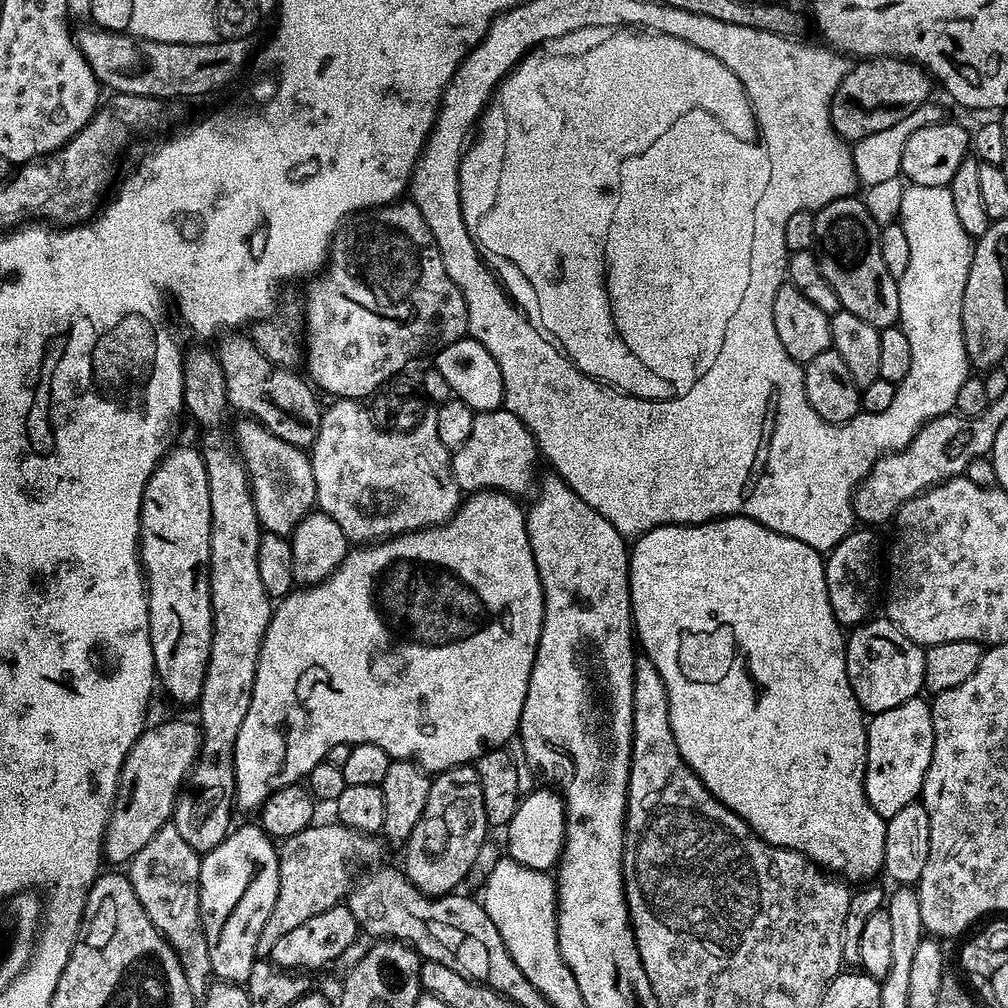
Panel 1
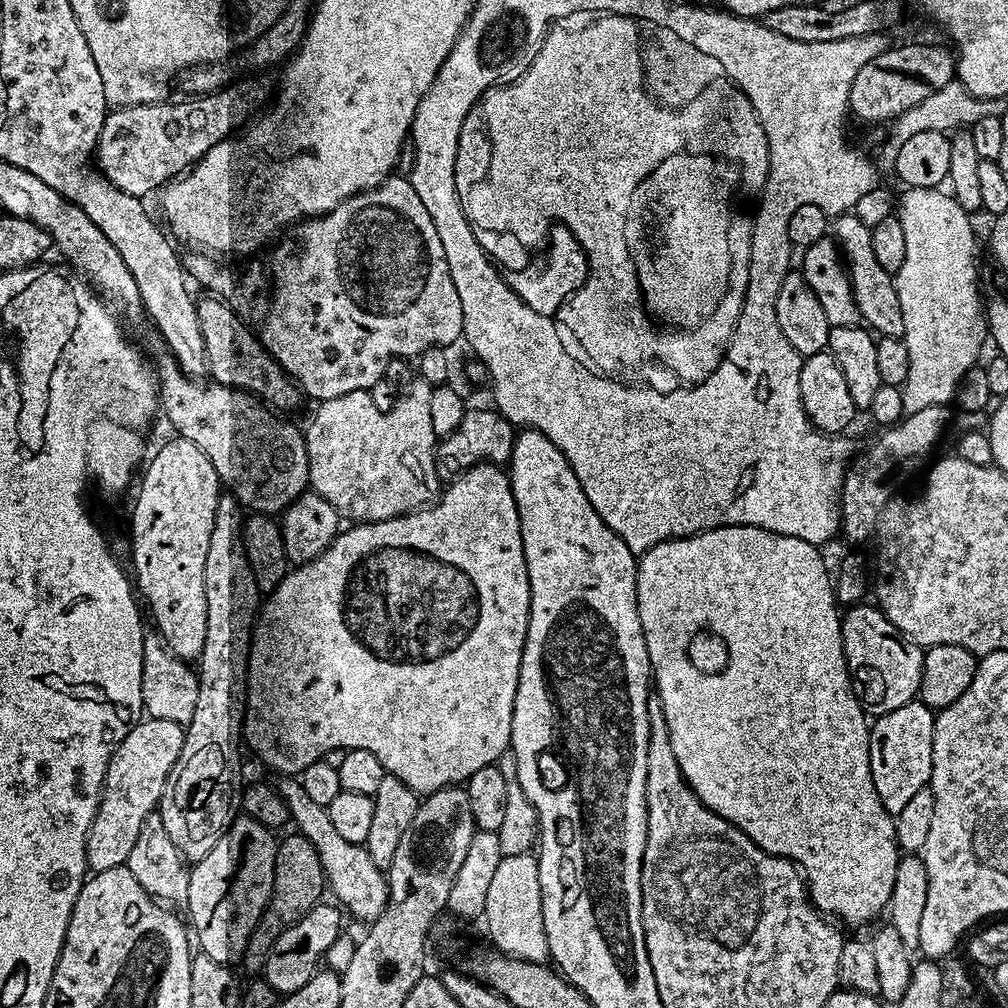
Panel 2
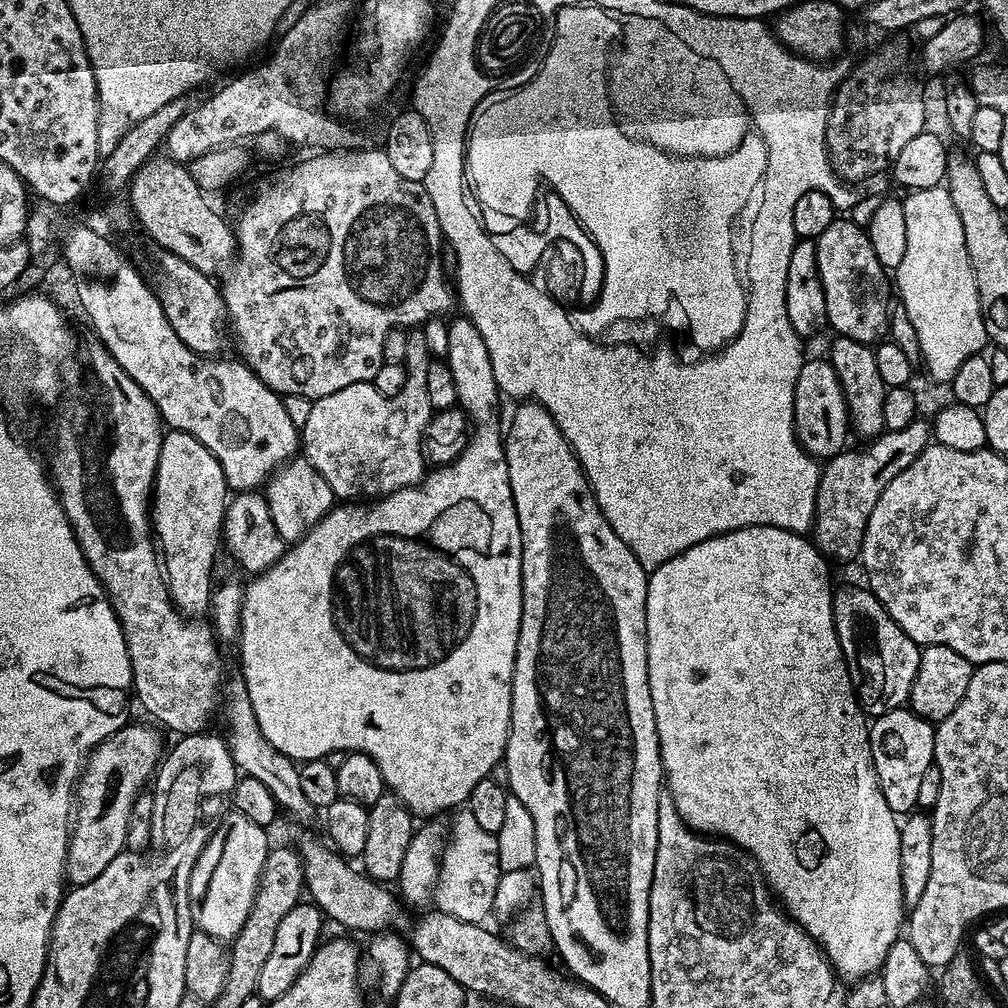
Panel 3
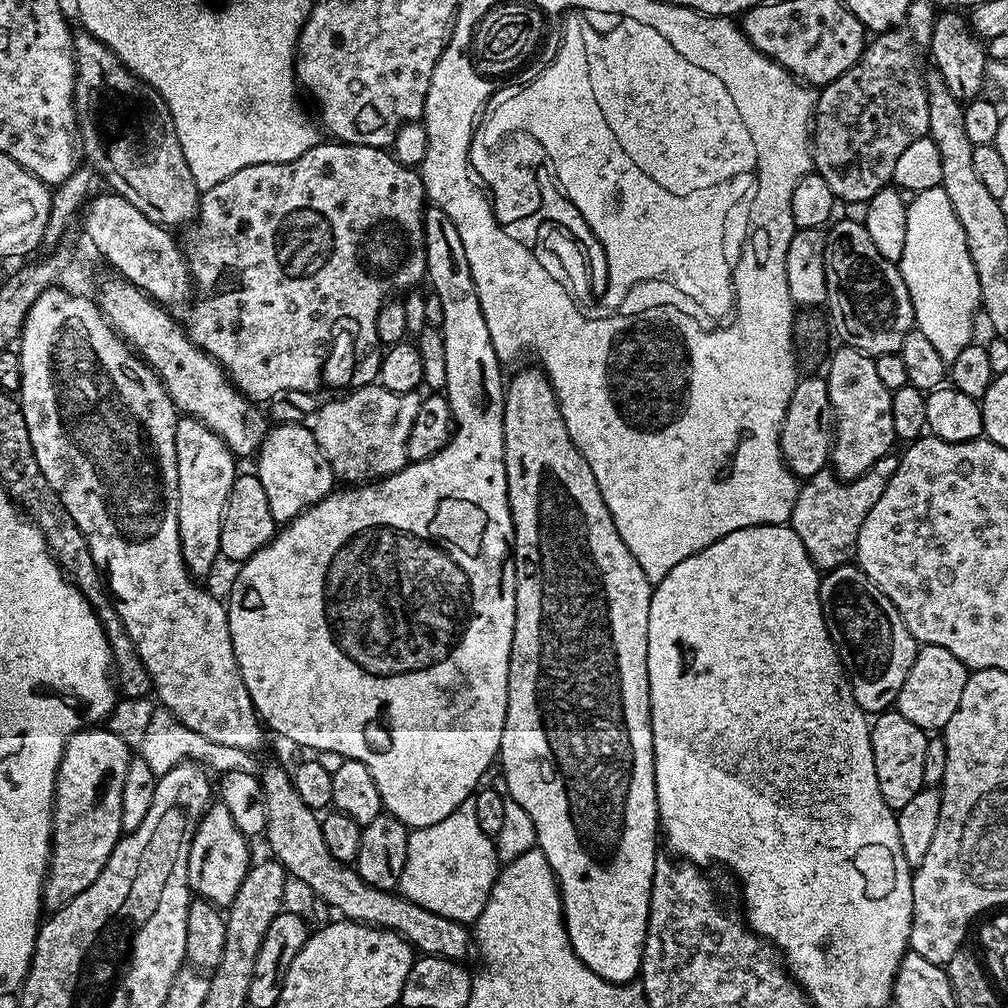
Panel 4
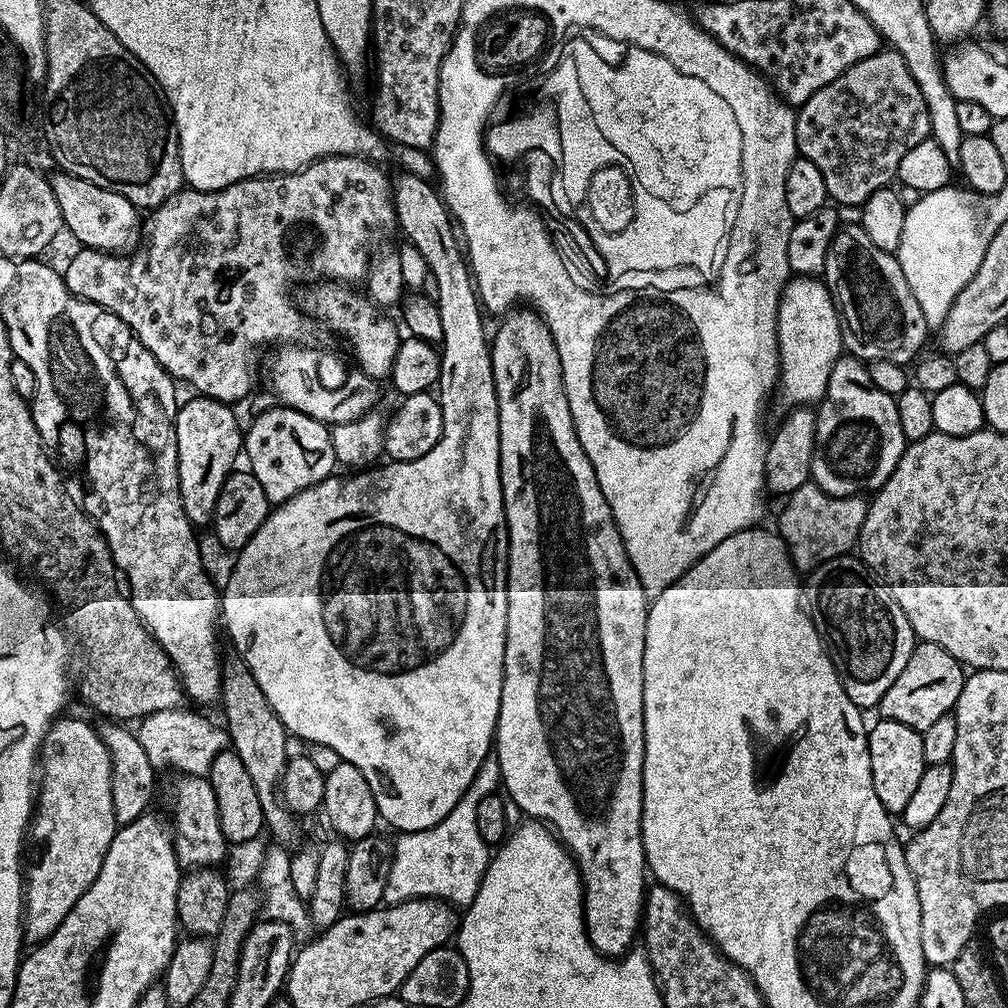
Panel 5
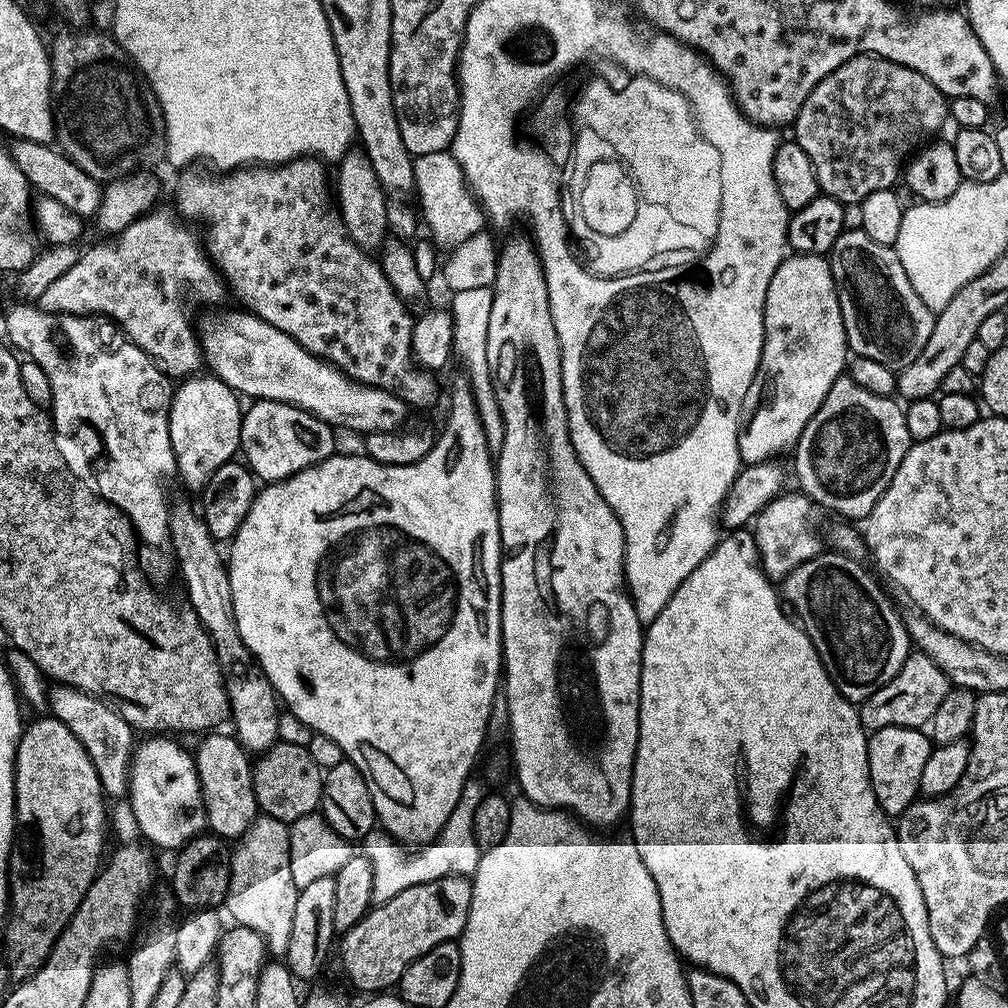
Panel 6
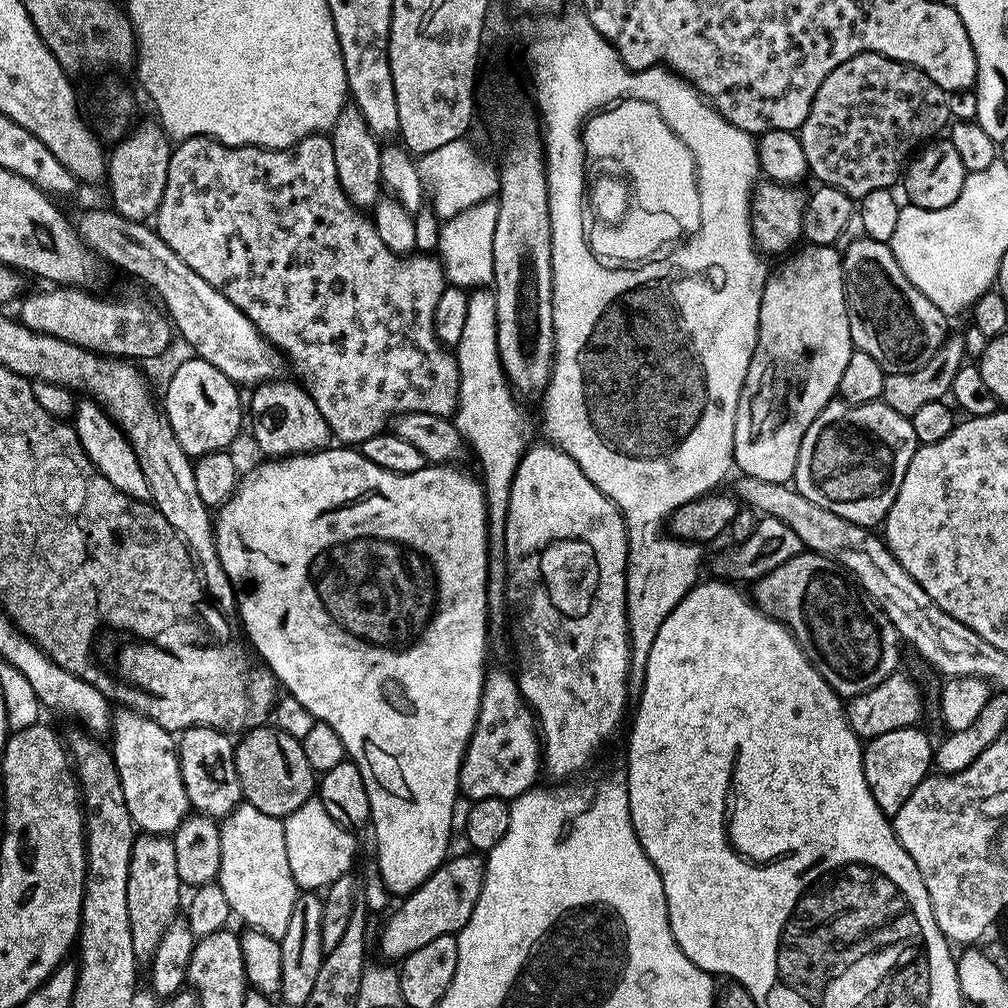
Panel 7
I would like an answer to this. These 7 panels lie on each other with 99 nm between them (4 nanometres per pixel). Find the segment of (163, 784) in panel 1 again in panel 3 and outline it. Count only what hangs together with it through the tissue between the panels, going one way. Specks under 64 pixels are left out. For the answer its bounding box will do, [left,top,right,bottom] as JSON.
[64,724,166,885]

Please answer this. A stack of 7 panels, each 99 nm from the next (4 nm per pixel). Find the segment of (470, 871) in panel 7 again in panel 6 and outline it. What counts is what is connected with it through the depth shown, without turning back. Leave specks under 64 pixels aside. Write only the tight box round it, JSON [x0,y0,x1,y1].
[338,876,472,994]

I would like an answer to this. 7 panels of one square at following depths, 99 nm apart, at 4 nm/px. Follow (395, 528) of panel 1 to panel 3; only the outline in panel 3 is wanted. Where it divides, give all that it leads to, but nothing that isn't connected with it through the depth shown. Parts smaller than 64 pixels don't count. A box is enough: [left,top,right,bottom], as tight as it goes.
[302,330,433,502]

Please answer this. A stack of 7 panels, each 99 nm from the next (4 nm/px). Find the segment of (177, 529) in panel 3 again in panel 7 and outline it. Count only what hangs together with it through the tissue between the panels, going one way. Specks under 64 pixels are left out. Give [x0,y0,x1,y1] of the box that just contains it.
[162,358,246,458]

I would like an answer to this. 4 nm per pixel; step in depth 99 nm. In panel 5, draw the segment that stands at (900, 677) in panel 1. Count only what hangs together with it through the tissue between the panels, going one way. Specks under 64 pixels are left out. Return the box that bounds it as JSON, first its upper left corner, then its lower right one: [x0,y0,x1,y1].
[802,554,918,710]

